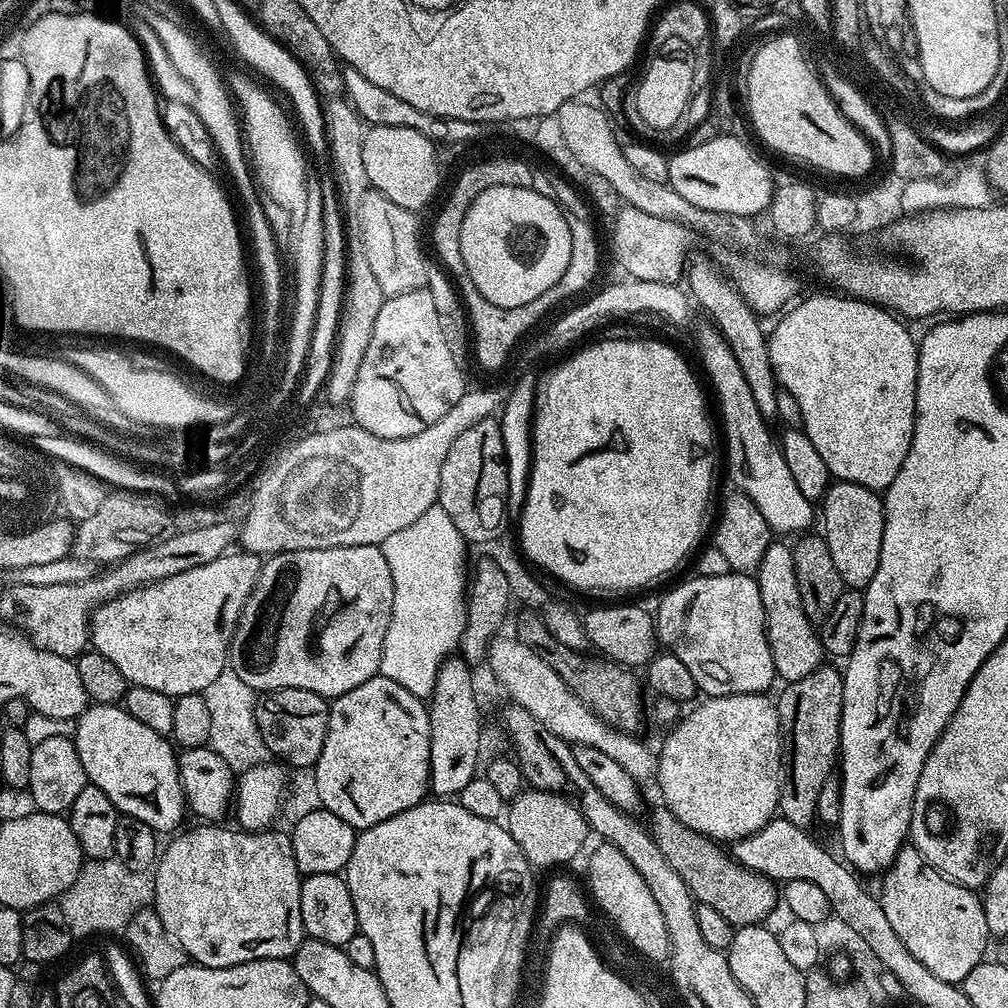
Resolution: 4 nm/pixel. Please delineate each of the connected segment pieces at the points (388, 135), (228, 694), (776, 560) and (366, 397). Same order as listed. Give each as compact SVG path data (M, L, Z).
M371 126L364 133L362 163L366 165L369 185L375 191L390 198L390 202L419 213L420 208L426 207L435 198L436 191L440 188L440 160L436 157L436 152L438 152L437 145L418 130L410 130L406 126Z
M231 668L225 669L203 692L210 713L210 738L208 746L235 771L252 768L267 757L268 751L258 730L256 718L257 695L255 689L234 674Z
M786 543L768 545L762 562L754 569L758 582L758 594L762 594L764 629L768 632L770 658L774 658L774 670L781 681L801 680L818 670L826 660L826 653L817 625L813 624L802 606L802 594L798 594L798 574L794 574L794 554Z
M421 290L410 294L398 294L385 299L384 308L378 310L378 322L374 326L374 334L370 338L370 346L366 350L366 358L362 358L362 370L358 374L358 382L352 387L350 397L351 419L353 416L356 419L353 421L358 422L359 427L368 428L370 434L375 436L413 436L414 434L422 434L422 430L426 426L430 426L433 420L437 420L440 413L445 412L448 409L448 405L453 404L466 391L463 374L456 372L456 356L448 349L447 338L440 333L440 312L438 309L432 308L432 296L430 293L431 291Z

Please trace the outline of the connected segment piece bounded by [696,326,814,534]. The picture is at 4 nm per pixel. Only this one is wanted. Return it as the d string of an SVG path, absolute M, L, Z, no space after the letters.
M707 326L697 334L700 343L700 360L704 363L704 372L712 383L712 392L716 395L716 404L720 407L720 424L724 427L724 444L728 447L728 476L739 495L750 498L766 518L769 529L773 533L803 533L814 520L814 504L798 490L798 482L786 467L786 458L782 454L777 437L772 437L769 421L764 419L762 410L758 410L758 402L754 402L754 394L750 394L750 386L738 366L738 358L730 354L730 346L722 338L722 334L714 326Z

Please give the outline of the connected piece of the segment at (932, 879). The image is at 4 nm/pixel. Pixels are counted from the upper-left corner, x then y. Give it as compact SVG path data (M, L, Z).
M914 846L898 850L882 880L884 885L878 891L878 899L882 910L886 910L890 930L902 938L902 946L906 946L934 978L963 985L966 974L985 959L984 951L990 943L983 899L973 889L942 875Z

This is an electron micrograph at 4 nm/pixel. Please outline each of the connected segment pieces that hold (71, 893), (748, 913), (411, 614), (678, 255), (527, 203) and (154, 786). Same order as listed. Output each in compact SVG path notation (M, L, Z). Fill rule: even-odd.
M88 860L78 878L59 897L62 914L66 914L68 929L73 937L92 936L95 932L116 932L127 929L128 919L154 900L154 880L148 872L126 870L122 862L111 860Z
M657 806L648 816L646 828L652 834L652 841L662 850L666 862L678 870L678 878L686 882L696 904L705 904L718 910L726 922L736 928L745 928L751 924L764 924L767 916L778 908L778 888L762 874L742 866L727 851L724 852L717 841L709 836L690 830L670 809Z
M437 502L426 510L416 521L410 522L403 530L397 530L386 538L382 545L386 562L390 566L390 578L394 586L394 606L390 626L382 646L382 662L379 675L398 682L410 694L421 698L431 697L438 670L459 649L463 628L466 626L466 570L464 574L464 548L466 541L458 526L450 522L450 514L442 510Z
M627 206L620 208L611 224L612 252L631 279L676 284L685 275L684 255L688 252L690 232L684 225L676 220L654 218L654 214Z
M496 185L490 186L490 190L482 190L482 194L468 205L460 241L462 262L466 262L470 282L478 286L478 294L484 292L484 296L488 296L488 300L496 300L496 304L524 304L524 300L532 300L536 292L550 290L550 286L566 274L566 266L570 266L568 216L536 188Z
M92 704L76 720L76 735L74 739L76 749L78 750L78 758L82 758L82 766L88 775L88 782L94 786L98 786L98 790L102 790L102 794L106 794L106 798L110 798L110 802L114 802L117 813L129 816L130 818L138 818L138 822L146 822L146 826L150 826L157 834L164 834L164 832L172 834L181 827L179 824L184 820L184 812L186 816L186 801L184 798L184 787L180 785L178 752L170 743L169 737L159 736L154 730L150 730L150 726L142 726L142 722L138 722L138 718L130 715L120 704Z

